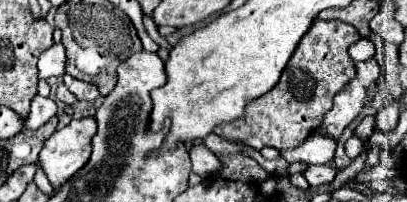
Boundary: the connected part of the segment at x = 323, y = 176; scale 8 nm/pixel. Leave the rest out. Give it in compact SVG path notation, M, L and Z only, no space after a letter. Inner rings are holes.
M307 164L307 168L303 170L303 176L307 178L307 182L311 186L319 186L325 182L331 182L335 178L337 170L331 166L315 166L315 164Z

